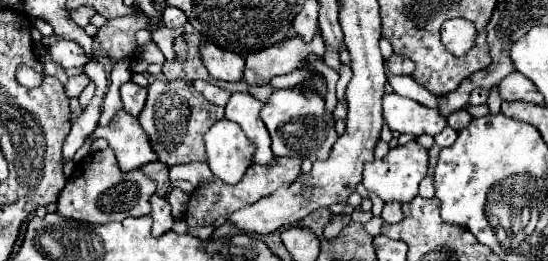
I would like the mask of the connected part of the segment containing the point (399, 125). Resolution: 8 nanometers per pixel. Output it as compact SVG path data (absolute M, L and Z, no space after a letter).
M397 93L383 97L383 119L393 133L409 133L415 137L423 133L437 135L447 125L439 111L429 111L429 107L421 107L417 101Z

